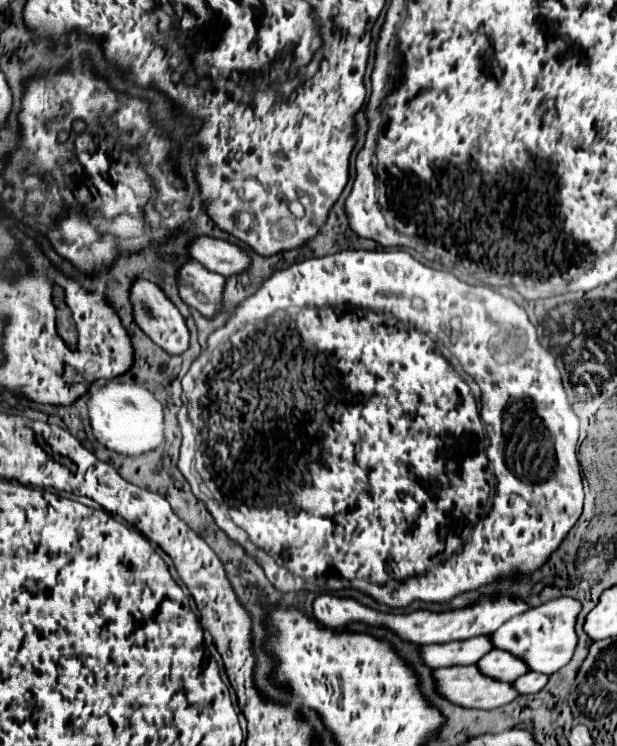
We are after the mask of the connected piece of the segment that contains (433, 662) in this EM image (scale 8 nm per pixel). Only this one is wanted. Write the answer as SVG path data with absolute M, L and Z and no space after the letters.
M477 636L467 638L463 642L445 642L445 644L431 644L423 646L423 660L431 668L455 666L455 664L477 664L487 652L495 646L491 644L491 636Z

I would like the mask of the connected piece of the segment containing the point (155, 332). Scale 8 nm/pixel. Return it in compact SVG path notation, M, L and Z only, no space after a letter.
M137 280L131 288L131 304L135 310L135 322L143 328L143 332L147 332L147 336L157 346L161 346L169 354L179 354L189 348L189 330L185 326L185 320L179 314L177 306L171 300L167 300L159 286L147 280Z

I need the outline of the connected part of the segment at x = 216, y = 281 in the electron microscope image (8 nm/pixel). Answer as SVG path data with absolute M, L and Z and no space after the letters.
M187 262L179 272L179 294L183 302L207 318L215 318L223 310L223 290L227 278L209 272L199 262Z

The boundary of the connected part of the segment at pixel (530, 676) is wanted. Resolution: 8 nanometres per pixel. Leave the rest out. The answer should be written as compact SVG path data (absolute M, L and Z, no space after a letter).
M527 672L519 680L515 680L515 688L521 694L535 694L535 692L543 690L547 686L547 682L549 682L549 676L543 676L539 672Z

